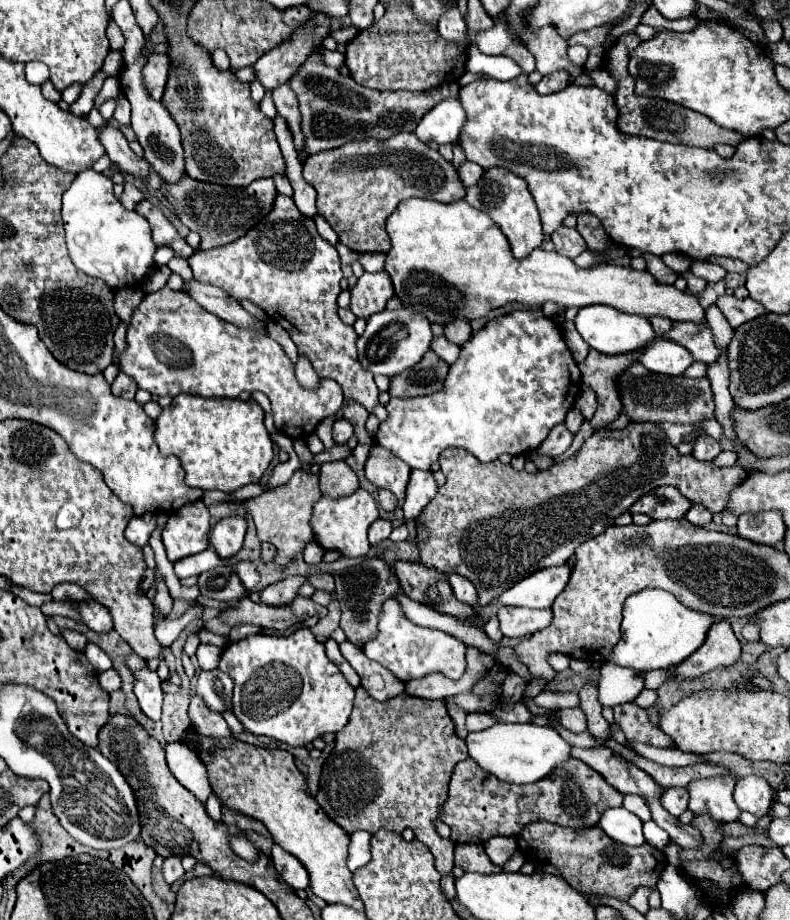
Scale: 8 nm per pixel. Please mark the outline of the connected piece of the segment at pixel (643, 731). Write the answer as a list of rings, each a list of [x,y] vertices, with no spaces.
[[[627,702],[615,706],[613,714],[615,714],[615,722],[621,726],[627,740],[639,740],[659,748],[673,748],[673,740],[649,720],[645,708]]]

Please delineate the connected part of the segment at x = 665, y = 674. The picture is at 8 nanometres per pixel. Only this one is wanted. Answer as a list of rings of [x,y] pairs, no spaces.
[[[651,670],[649,674],[645,674],[645,688],[657,690],[665,684],[667,678],[669,678],[669,670]]]

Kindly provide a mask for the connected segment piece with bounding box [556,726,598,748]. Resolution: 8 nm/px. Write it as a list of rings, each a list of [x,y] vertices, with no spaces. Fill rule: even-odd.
[[[563,726],[557,727],[556,730],[571,746],[591,748],[598,744],[596,739],[589,733],[588,730],[578,734],[571,732]]]

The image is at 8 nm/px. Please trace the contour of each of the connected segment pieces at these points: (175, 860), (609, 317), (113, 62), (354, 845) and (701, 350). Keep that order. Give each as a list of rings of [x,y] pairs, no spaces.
[[[169,856],[169,858],[165,858],[163,876],[165,876],[165,882],[167,882],[167,884],[173,884],[173,882],[179,880],[183,874],[185,874],[185,870],[183,870],[183,866],[181,866],[181,858],[179,858],[179,856]]]
[[[589,306],[589,308],[581,308],[579,314],[575,316],[575,326],[577,332],[583,336],[583,340],[597,352],[619,352],[619,354],[627,354],[633,350],[641,350],[647,342],[651,342],[655,338],[655,332],[649,324],[647,318],[643,316],[635,316],[635,314],[623,314],[617,312],[615,308],[609,306]]]
[[[110,50],[103,62],[103,70],[107,74],[117,74],[117,70],[123,68],[123,52],[121,50]]]
[[[357,830],[351,834],[351,842],[349,842],[349,856],[347,856],[347,868],[351,872],[355,872],[357,868],[365,866],[371,860],[371,852],[369,852],[369,840],[371,834]]]
[[[675,322],[675,326],[671,326],[669,332],[665,332],[663,336],[657,336],[657,338],[665,338],[665,340],[681,344],[683,348],[687,348],[691,352],[691,356],[695,360],[705,362],[705,364],[715,362],[717,356],[721,354],[721,350],[713,342],[713,334],[711,334],[709,326]]]

